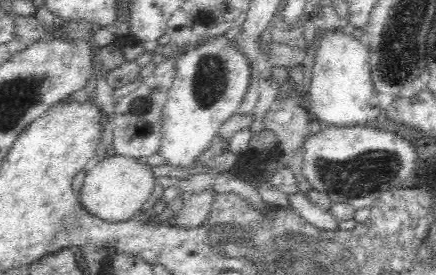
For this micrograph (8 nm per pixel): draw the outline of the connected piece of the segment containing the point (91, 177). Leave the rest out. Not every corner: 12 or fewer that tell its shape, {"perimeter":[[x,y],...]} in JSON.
{"perimeter":[[105,155],[86,173],[80,202],[107,222],[151,202],[147,157]]}

